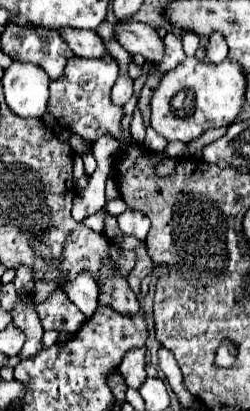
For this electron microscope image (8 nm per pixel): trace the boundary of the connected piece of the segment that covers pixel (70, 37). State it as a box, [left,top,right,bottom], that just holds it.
[60,29,108,57]

